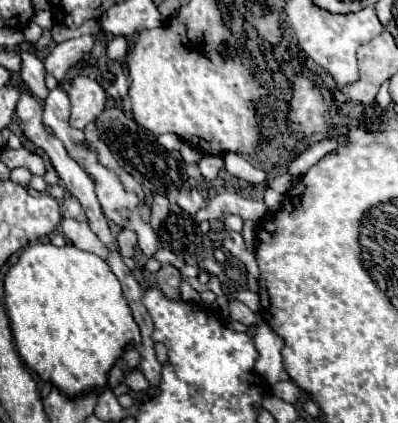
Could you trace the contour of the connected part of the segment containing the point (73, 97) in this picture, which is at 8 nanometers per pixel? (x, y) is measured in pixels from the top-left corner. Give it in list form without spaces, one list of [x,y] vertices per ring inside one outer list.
[[[86,75],[74,77],[68,97],[72,103],[70,125],[76,129],[84,129],[88,123],[96,121],[96,117],[104,111],[106,101],[108,101],[106,91],[94,79]]]

